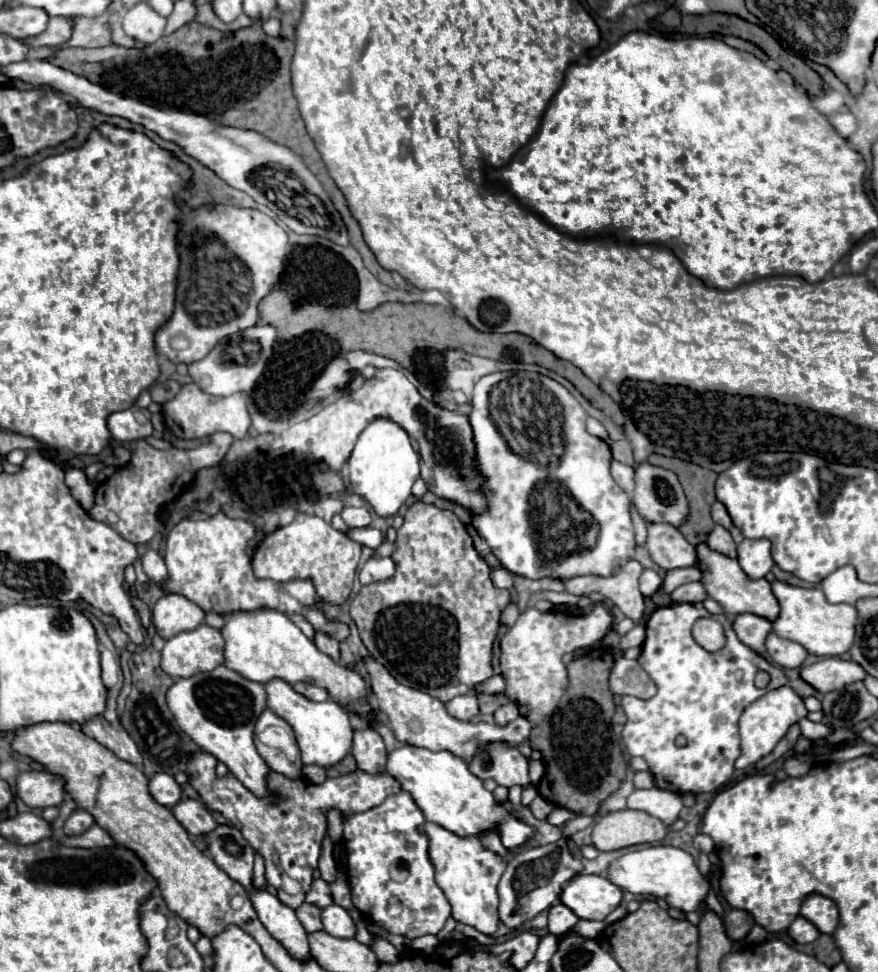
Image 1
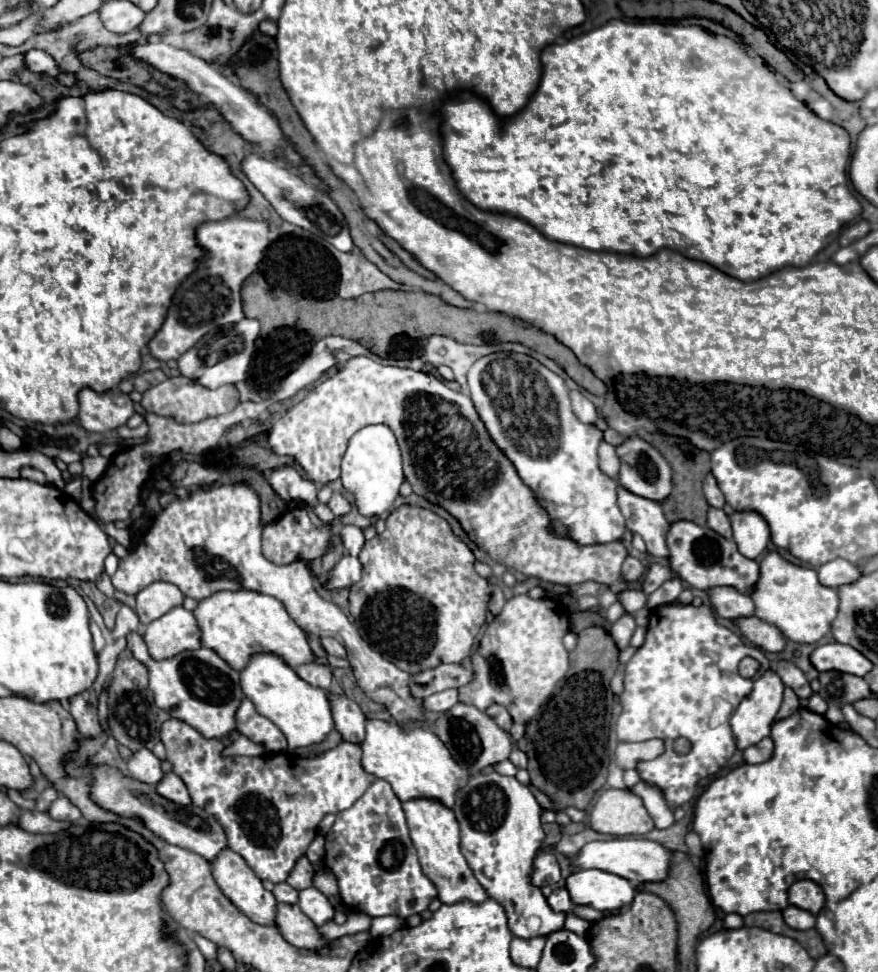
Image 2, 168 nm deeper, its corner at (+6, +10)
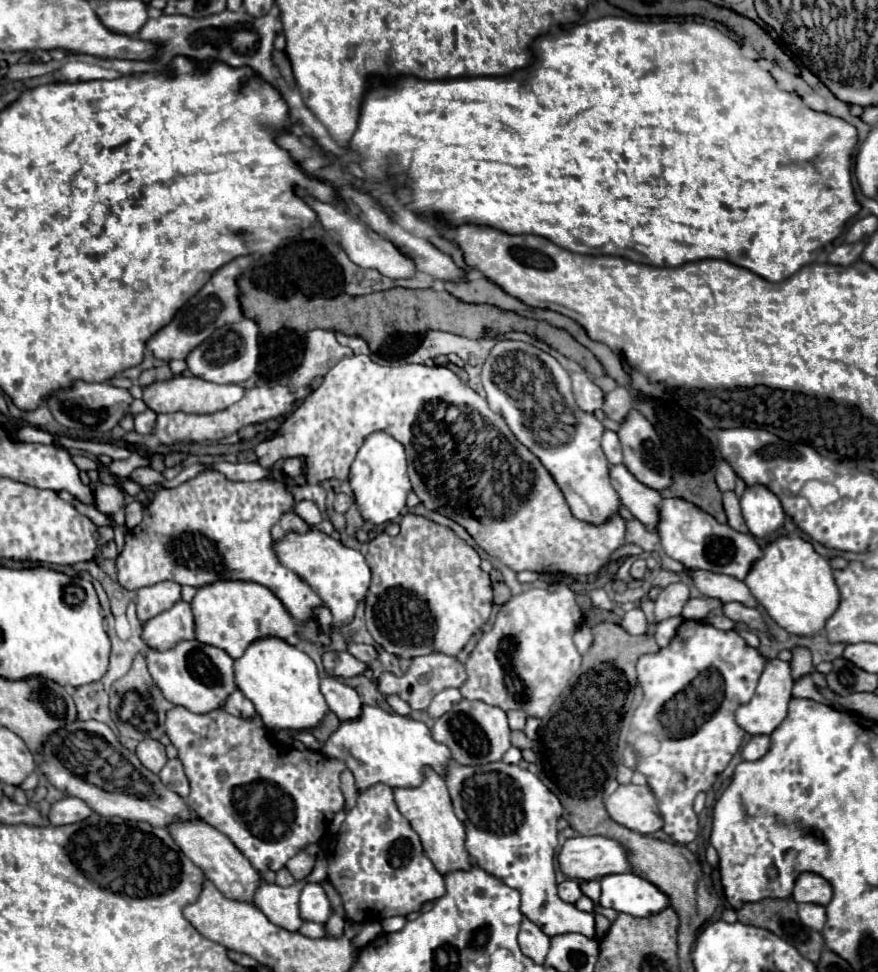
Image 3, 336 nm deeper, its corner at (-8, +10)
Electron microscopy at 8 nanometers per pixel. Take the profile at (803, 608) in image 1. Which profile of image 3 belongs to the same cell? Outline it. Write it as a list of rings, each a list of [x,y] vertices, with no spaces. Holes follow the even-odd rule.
[[[779,538],[763,548],[763,558],[757,560],[745,578],[745,584],[767,610],[767,614],[785,630],[797,636],[819,634],[827,618],[839,608],[839,588],[833,580],[833,570],[813,546],[801,538]]]

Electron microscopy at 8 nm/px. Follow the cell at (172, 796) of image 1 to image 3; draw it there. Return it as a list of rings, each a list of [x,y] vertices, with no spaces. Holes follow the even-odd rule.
[[[143,740],[137,744],[137,758],[141,760],[143,766],[147,766],[147,770],[151,770],[153,774],[159,774],[159,770],[163,770],[163,766],[167,764],[167,756],[165,756],[165,748],[159,740]]]

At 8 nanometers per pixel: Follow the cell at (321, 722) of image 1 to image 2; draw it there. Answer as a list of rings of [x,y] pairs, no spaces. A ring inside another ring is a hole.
[[[259,652],[253,654],[247,666],[241,670],[241,690],[255,704],[255,710],[269,718],[287,738],[289,750],[297,750],[301,746],[311,746],[321,742],[333,730],[331,708],[327,700],[327,692],[307,684],[297,672],[277,654]]]

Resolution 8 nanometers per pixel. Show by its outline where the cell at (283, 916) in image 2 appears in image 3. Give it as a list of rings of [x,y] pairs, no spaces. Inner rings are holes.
[[[297,882],[289,888],[281,888],[277,884],[263,884],[255,892],[255,906],[277,926],[299,932],[305,924],[303,918],[299,918],[299,890],[305,882]]]

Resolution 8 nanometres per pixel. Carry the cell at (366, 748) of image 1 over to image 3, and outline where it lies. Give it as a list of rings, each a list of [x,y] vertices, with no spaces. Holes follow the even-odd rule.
[[[323,678],[321,692],[331,708],[339,716],[339,720],[355,720],[363,710],[363,702],[355,688],[343,684],[337,678]]]

